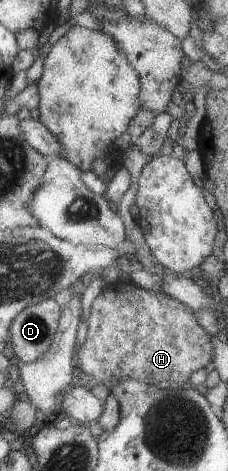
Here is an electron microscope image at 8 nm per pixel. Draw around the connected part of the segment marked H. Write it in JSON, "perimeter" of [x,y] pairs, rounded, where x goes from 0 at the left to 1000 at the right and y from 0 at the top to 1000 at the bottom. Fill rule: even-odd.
{"perimeter":[[[531,599],[461,605],[434,626],[425,626],[399,641],[390,656],[390,673],[382,684],[382,703],[373,703],[368,724],[329,747],[325,773],[333,788],[364,788],[377,796],[399,796],[408,811],[452,815],[496,805],[526,807],[539,800],[575,800],[575,805],[601,805],[601,809],[636,809],[636,815],[675,815],[689,809],[759,809],[759,813],[811,813],[829,809],[829,796],[873,781],[895,781],[930,760],[930,728],[917,722],[917,711],[864,688],[855,673],[846,673],[842,656],[820,652],[807,643],[794,643],[768,633],[741,631],[715,622],[684,622],[675,618],[636,616],[614,607],[575,601],[575,605],[548,605]]]}

